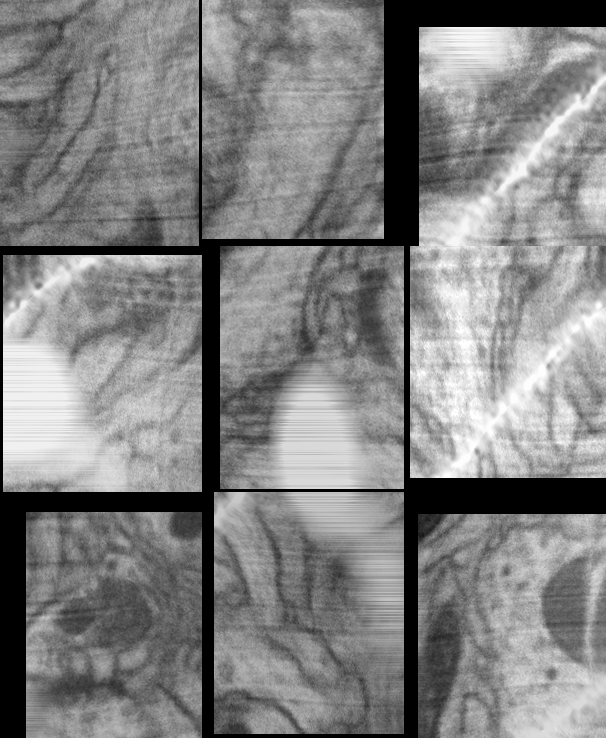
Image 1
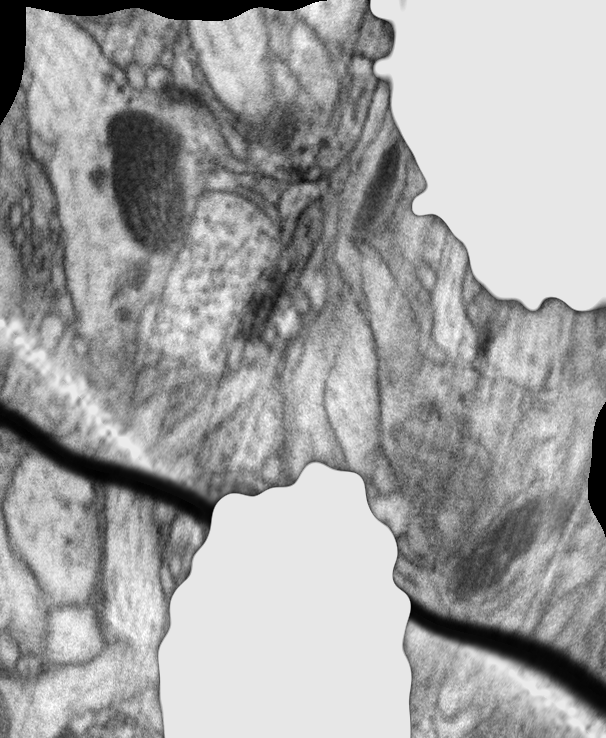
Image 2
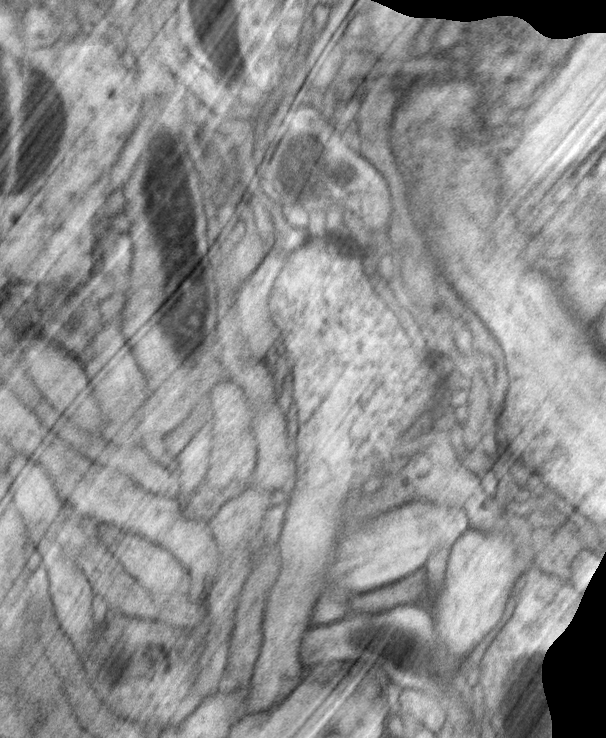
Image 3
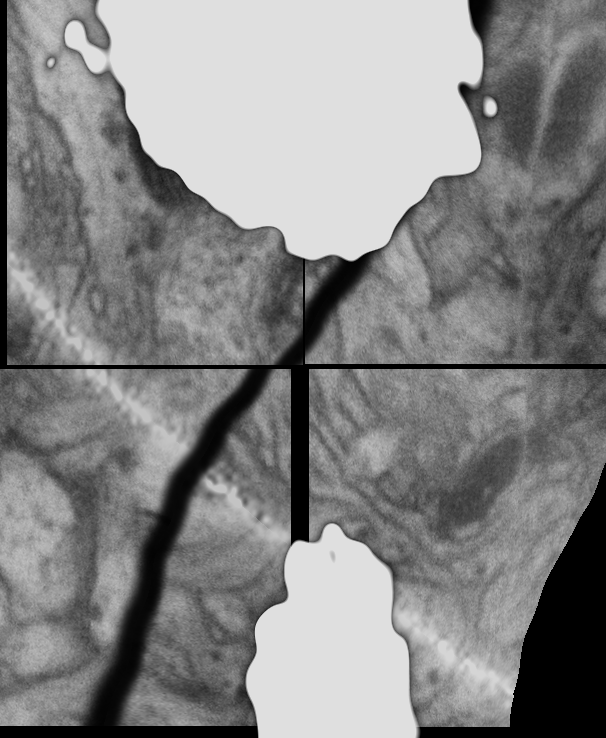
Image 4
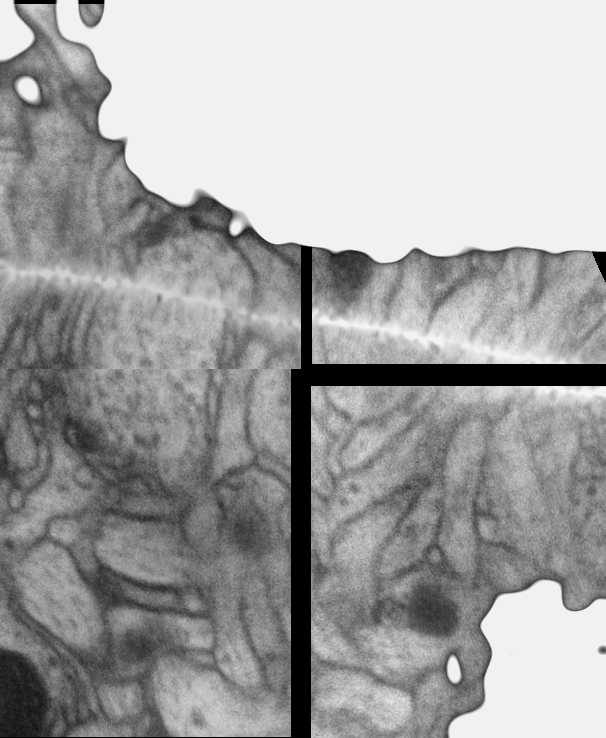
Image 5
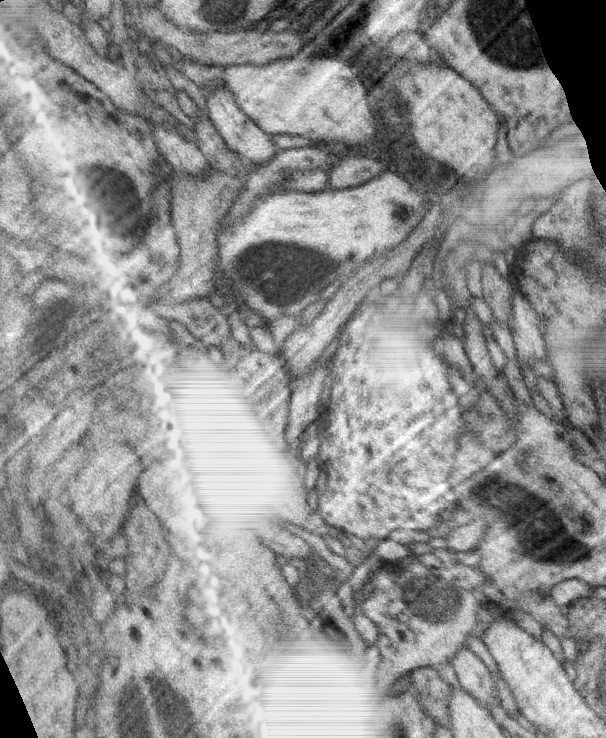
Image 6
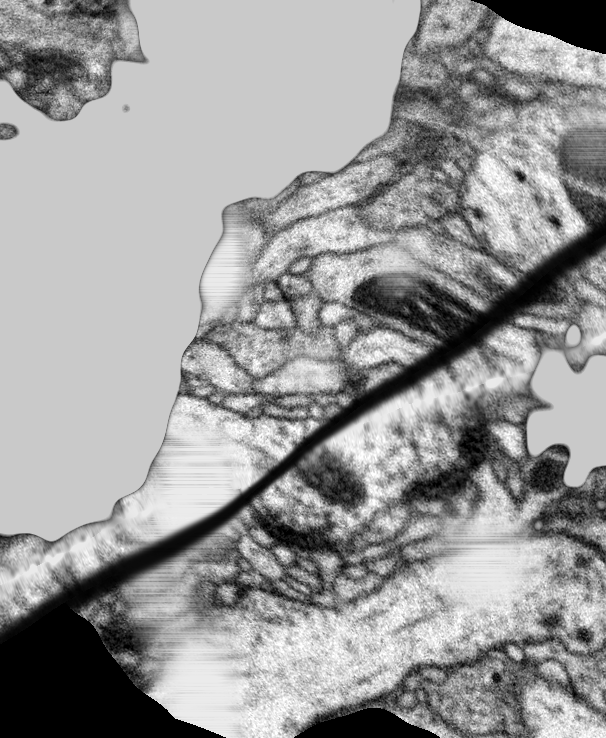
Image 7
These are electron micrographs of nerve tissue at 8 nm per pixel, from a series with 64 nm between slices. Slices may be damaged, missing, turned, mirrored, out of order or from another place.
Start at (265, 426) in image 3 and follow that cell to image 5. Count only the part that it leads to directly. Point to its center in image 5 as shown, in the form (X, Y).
(228, 453)

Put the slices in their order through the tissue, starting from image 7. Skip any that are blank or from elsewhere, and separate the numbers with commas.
7, 1, 3, 5, 6, 4, 2

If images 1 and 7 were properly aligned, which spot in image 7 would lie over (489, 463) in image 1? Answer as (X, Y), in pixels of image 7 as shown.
(208, 388)

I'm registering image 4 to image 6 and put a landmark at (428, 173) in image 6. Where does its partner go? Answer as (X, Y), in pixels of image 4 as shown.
(76, 475)

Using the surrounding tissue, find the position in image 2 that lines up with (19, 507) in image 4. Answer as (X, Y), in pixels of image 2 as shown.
(40, 490)

